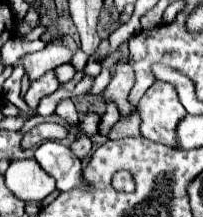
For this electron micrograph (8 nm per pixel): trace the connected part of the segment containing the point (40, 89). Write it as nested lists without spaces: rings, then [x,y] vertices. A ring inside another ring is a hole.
[[[55,71],[45,73],[43,77],[31,81],[31,85],[29,85],[29,93],[25,95],[27,105],[33,107],[33,109],[37,109],[39,101],[41,101],[43,97],[51,95],[53,91],[57,91],[57,87],[59,87],[59,83],[57,83],[57,79],[55,79]]]

